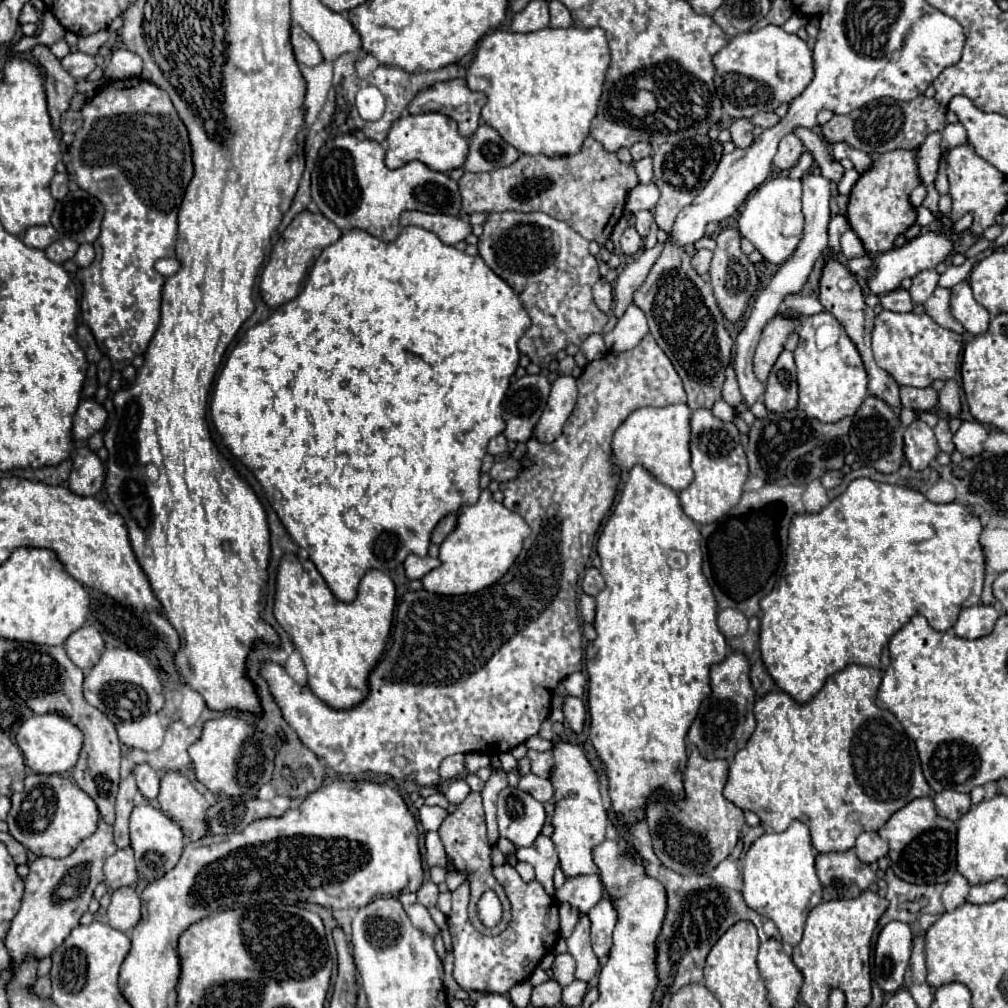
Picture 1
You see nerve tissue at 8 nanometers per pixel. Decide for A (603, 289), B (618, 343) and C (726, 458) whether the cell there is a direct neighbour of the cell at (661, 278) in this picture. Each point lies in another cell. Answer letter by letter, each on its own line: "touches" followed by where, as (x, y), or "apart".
A: apart
B: touches (646, 320)
C: touches (703, 408)

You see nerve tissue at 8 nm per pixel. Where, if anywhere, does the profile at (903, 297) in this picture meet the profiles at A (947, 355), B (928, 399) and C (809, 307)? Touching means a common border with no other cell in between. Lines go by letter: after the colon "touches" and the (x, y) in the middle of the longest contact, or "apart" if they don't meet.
A: touches (896, 311)
B: apart
C: apart

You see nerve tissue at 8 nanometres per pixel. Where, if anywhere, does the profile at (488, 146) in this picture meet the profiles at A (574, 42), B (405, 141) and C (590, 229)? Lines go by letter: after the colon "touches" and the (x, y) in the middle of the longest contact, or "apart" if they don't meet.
A: touches (501, 136)
B: touches (467, 154)
C: touches (493, 169)

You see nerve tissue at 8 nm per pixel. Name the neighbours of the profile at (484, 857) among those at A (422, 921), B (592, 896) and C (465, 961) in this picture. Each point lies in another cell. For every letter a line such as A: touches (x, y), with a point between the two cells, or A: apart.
A: apart
B: apart
C: touches (507, 899)

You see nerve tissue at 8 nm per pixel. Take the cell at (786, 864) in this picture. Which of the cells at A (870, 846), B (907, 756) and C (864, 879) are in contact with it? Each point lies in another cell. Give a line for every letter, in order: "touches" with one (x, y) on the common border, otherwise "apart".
A: apart
B: touches (803, 823)
C: touches (818, 877)

